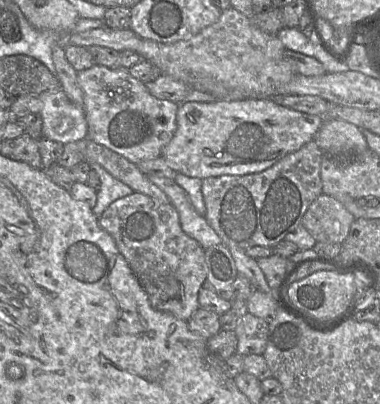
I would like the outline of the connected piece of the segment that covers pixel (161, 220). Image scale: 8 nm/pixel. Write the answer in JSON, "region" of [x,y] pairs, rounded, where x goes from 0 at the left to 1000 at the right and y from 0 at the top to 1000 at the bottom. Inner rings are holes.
{"region":[[[347,475],[295,500],[266,530],[258,552],[300,589],[311,619],[384,723],[397,757],[411,767],[447,775],[468,790],[495,795],[526,760],[524,718],[545,693],[547,658],[534,611],[479,569],[463,515],[450,502],[424,505],[389,483]],[[447,693],[471,700],[471,725],[463,735],[455,713],[445,705]]]}

